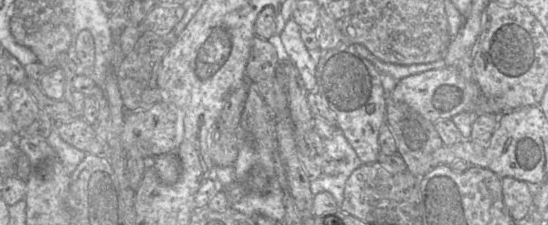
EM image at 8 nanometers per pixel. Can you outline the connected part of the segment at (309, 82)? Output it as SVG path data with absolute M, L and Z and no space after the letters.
M291 17L277 37L280 52L282 51L282 61L290 61L298 69L308 92L318 91L316 84L318 58L306 48L300 29L301 27Z

